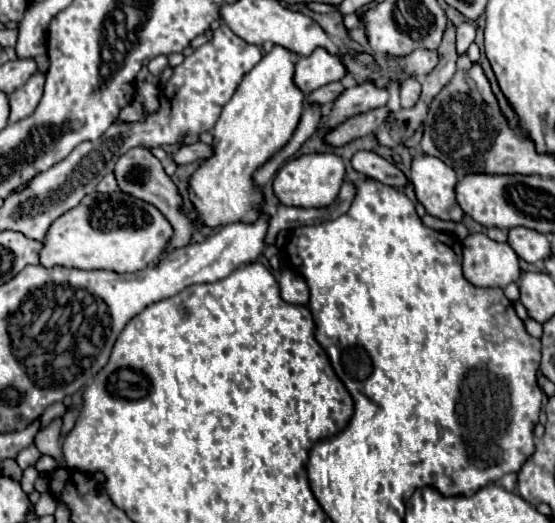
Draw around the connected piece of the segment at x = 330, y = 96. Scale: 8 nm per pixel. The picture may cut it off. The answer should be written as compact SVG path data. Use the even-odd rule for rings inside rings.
M330 82L330 84L326 84L326 86L322 86L322 88L314 90L314 92L310 92L306 96L306 100L308 100L308 104L326 106L326 104L332 104L338 98L340 92L342 92L342 84L340 82Z

